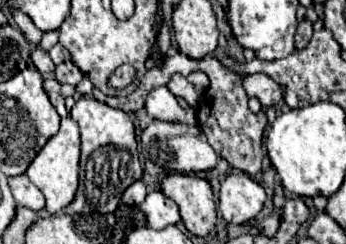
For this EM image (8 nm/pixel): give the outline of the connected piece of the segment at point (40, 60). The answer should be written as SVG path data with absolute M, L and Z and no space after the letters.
M40 46L30 54L32 56L32 62L34 62L34 66L38 68L38 72L40 74L48 74L48 72L54 72L54 62L52 62L52 58L48 56L48 52L46 50L42 50Z

